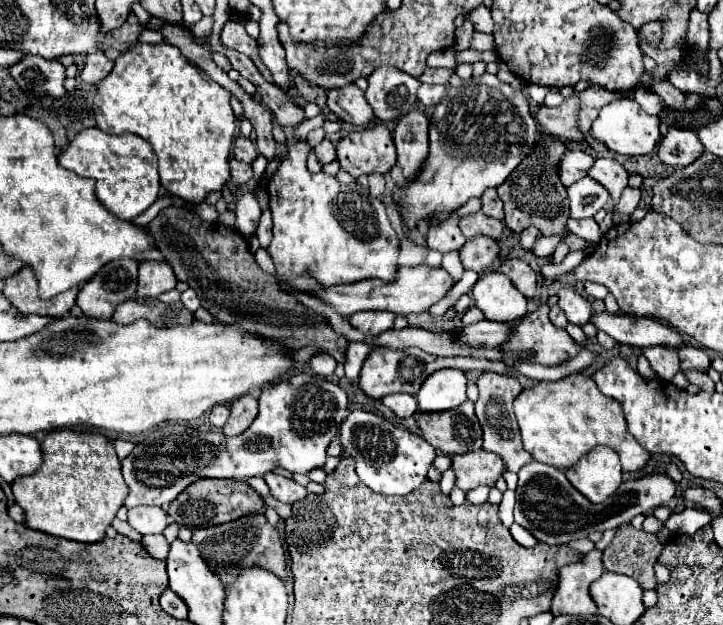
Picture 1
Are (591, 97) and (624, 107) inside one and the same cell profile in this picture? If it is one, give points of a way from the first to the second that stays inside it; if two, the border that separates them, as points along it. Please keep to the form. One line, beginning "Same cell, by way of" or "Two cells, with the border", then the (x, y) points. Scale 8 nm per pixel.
Two cells, with the border (608, 151), (608, 148), (600, 140), (592, 138), (590, 128), (592, 122), (600, 114), (600, 110), (618, 96)

